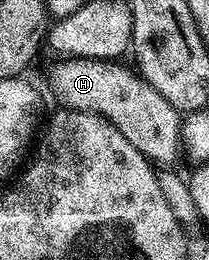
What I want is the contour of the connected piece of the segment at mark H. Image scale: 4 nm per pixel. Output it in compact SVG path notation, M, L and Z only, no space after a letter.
M64 57L52 67L52 72L48 75L48 83L52 86L52 91L56 94L57 104L63 105L69 111L89 111L95 115L106 117L142 153L149 161L156 165L172 165L176 159L176 154L181 154L180 146L180 125L182 122L181 112L176 110L154 85L150 85L131 66L123 67L123 62L114 59L78 59L75 57Z

